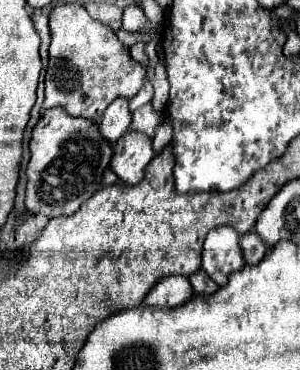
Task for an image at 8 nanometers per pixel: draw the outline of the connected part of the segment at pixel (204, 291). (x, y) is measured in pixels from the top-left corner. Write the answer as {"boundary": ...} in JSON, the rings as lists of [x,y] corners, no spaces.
{"boundary":[[[201,269],[195,271],[195,275],[189,279],[189,283],[193,285],[193,293],[199,293],[199,295],[211,295],[217,289],[217,283],[213,283]]]}

